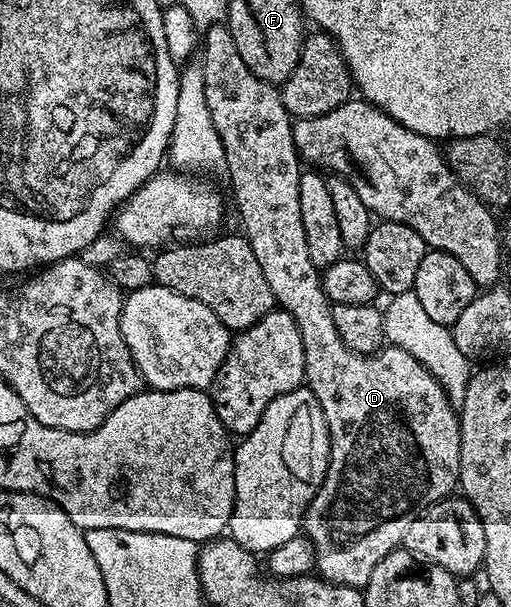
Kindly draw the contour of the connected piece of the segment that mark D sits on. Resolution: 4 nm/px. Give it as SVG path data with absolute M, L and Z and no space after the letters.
M217 23L207 30L208 38L203 38L202 53L204 49L204 61L199 62L202 71L202 79L206 79L206 103L210 106L210 119L214 119L214 127L222 139L224 148L224 164L226 174L232 180L232 197L236 200L236 213L240 216L242 236L248 240L250 247L254 251L254 256L258 258L258 267L262 267L262 275L266 275L266 283L272 292L272 300L284 312L289 313L298 323L298 335L302 335L302 347L304 348L304 381L306 387L318 399L318 403L324 412L324 418L328 424L328 435L332 438L332 450L328 456L328 470L324 476L324 482L320 485L320 490L314 495L312 502L308 504L308 511L304 515L303 532L312 541L312 546L316 552L315 572L326 581L332 581L335 585L345 585L351 589L363 590L367 585L370 575L374 575L374 567L386 559L395 549L401 548L406 539L406 530L414 519L418 519L425 509L430 508L435 501L442 501L457 488L460 479L460 419L457 406L446 395L446 391L406 351L402 351L397 345L388 345L376 350L375 353L359 353L346 343L338 335L338 327L334 327L334 315L332 314L332 302L328 300L321 270L310 259L310 251L306 247L306 227L302 227L302 199L300 198L300 175L302 172L302 158L296 151L294 135L292 134L293 118L289 117L286 107L280 98L280 91L277 86L268 81L258 79L250 67L242 60L242 55L238 52L238 46L234 43L234 35L230 35L227 24Z

